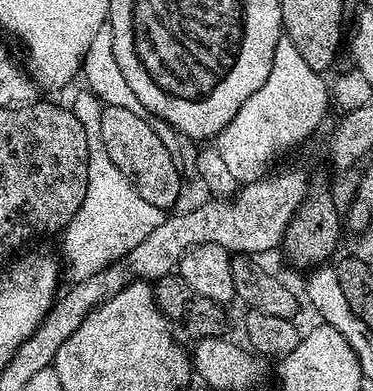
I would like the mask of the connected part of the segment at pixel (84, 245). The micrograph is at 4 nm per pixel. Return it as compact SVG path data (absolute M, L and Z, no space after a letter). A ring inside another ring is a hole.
M81 92L74 97L72 111L76 119L80 119L80 127L84 127L88 135L88 187L84 191L84 203L80 211L76 211L76 215L66 224L64 230L64 236L66 236L66 242L62 245L63 251L66 252L64 277L65 280L67 277L67 282L70 283L88 279L96 275L96 271L105 269L107 265L113 265L119 259L125 258L130 249L136 247L136 243L148 239L148 235L152 235L152 231L160 227L160 223L164 220L164 210L160 207L152 207L148 199L143 199L132 187L132 183L118 170L116 163L108 159L108 151L104 151L104 143L100 139L100 115L103 104L94 93Z

